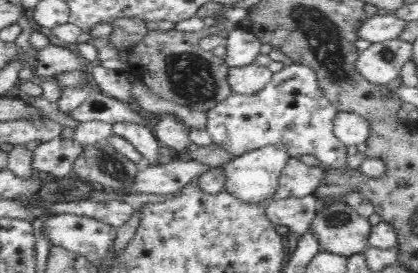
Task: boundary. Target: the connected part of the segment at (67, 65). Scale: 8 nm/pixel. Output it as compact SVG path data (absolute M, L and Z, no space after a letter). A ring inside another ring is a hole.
M48 44L44 50L37 54L38 75L54 77L63 72L83 68L84 60L81 55L69 46L55 46Z

